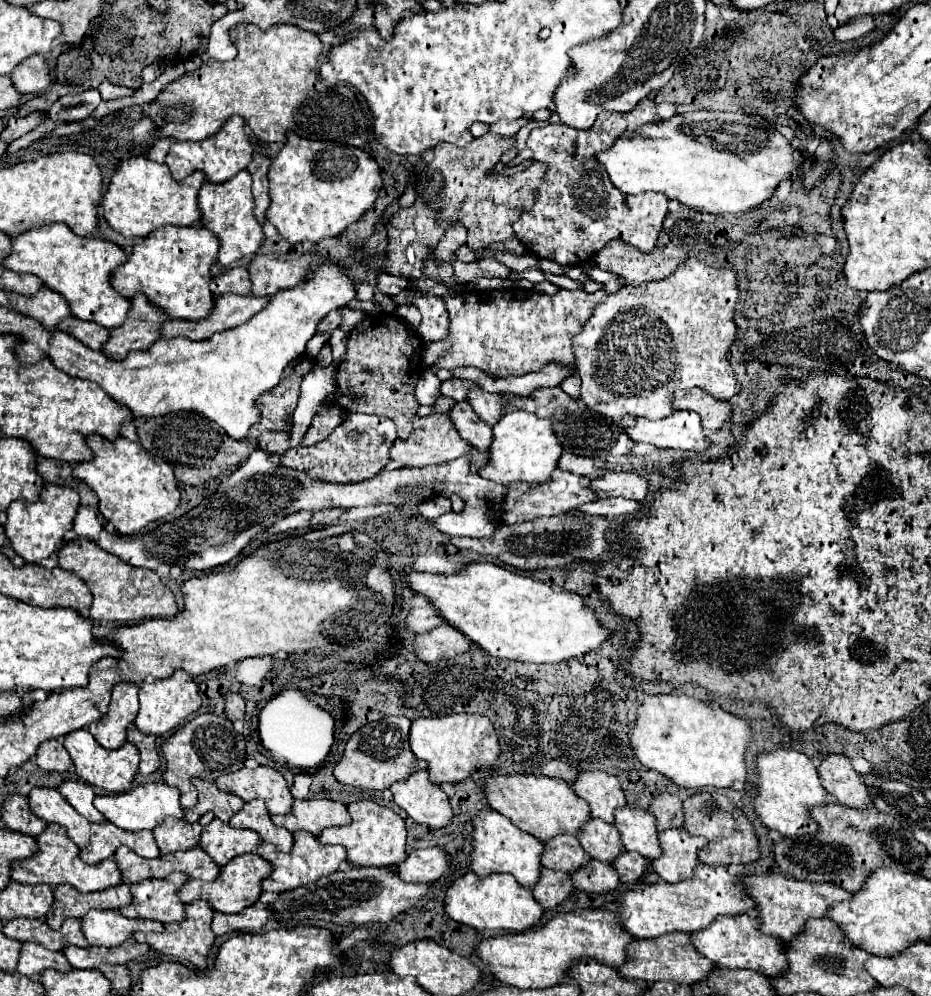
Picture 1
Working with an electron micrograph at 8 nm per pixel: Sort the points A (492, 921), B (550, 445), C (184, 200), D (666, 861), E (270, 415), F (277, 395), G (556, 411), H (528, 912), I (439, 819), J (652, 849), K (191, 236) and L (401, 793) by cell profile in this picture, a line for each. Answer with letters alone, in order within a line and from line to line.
A H
B
C
D
E F
G
I L
J
K

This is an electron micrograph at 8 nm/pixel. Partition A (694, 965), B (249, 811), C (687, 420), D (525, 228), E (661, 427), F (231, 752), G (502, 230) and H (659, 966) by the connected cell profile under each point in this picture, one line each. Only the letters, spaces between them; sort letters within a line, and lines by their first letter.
A H
B
C E
D
F
G

